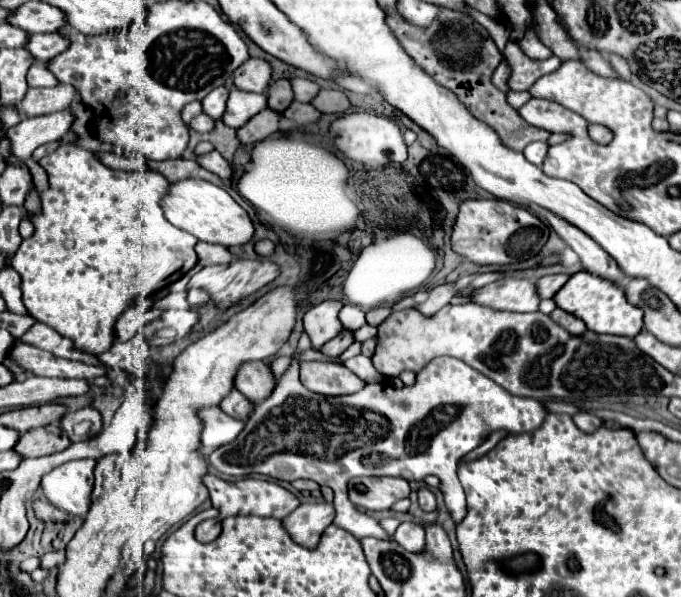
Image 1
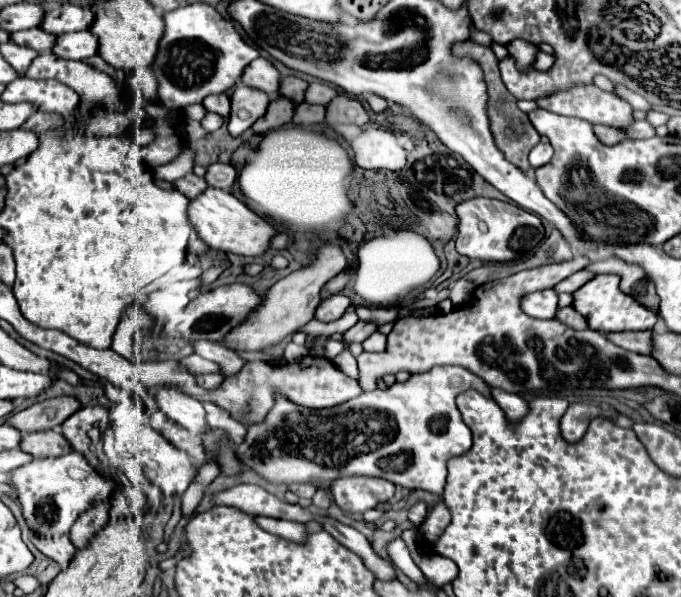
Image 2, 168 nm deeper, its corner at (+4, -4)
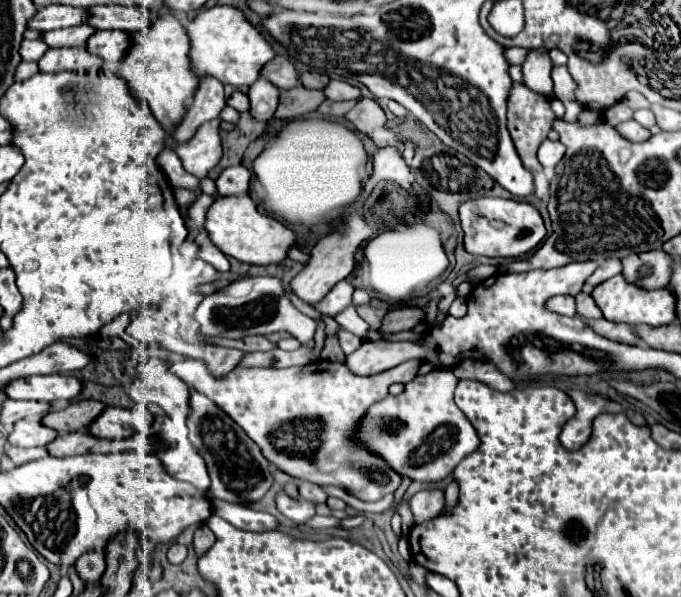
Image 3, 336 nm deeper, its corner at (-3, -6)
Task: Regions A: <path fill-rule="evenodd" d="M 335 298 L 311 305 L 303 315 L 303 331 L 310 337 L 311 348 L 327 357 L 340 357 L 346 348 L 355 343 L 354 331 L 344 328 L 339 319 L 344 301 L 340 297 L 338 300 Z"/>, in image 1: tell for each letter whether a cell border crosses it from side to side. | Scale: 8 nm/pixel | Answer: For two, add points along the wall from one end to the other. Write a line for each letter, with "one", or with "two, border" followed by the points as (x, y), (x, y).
A: two, border (344, 328), (330, 339), (321, 350)

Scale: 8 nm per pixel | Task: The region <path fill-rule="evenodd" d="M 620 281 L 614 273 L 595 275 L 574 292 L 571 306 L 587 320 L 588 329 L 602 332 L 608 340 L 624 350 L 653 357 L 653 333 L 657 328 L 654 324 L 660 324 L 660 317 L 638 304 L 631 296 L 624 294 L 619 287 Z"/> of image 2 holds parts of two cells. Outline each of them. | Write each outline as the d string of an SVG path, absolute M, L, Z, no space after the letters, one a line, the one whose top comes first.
M601 273L574 292L571 306L587 320L588 329L600 331L604 335L612 332L656 330L656 322L660 324L660 317L631 296L621 291L621 279L614 273Z
M655 330L612 332L606 334L608 340L624 350L641 356L653 357L653 333Z

